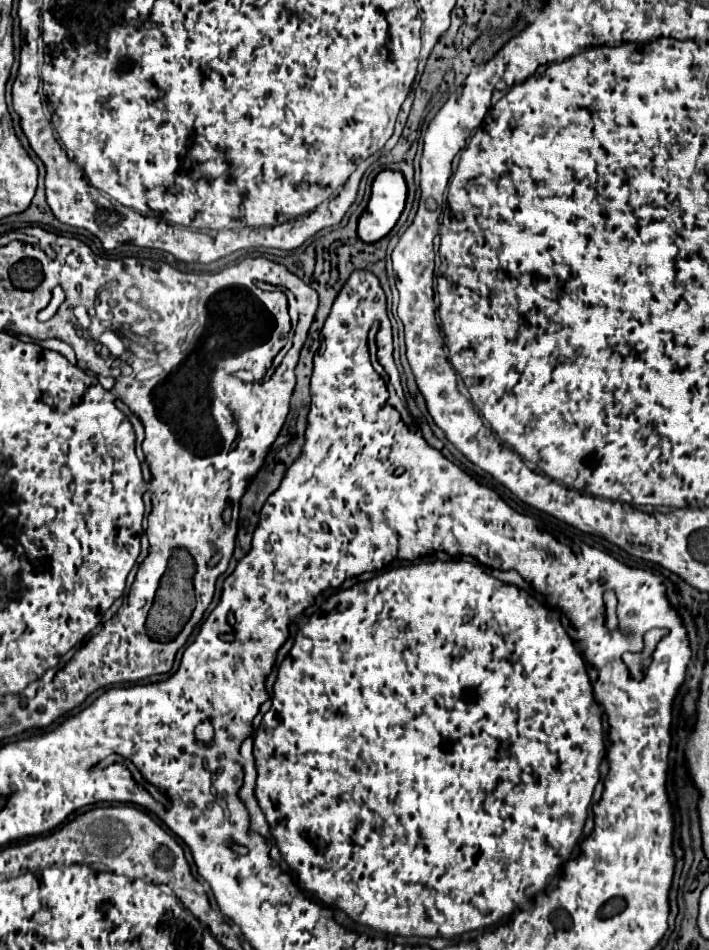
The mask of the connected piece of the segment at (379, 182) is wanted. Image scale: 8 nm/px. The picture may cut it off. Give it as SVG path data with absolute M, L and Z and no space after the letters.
M382 171L372 183L372 195L358 221L358 235L366 243L380 241L396 225L406 203L406 181L400 171Z

